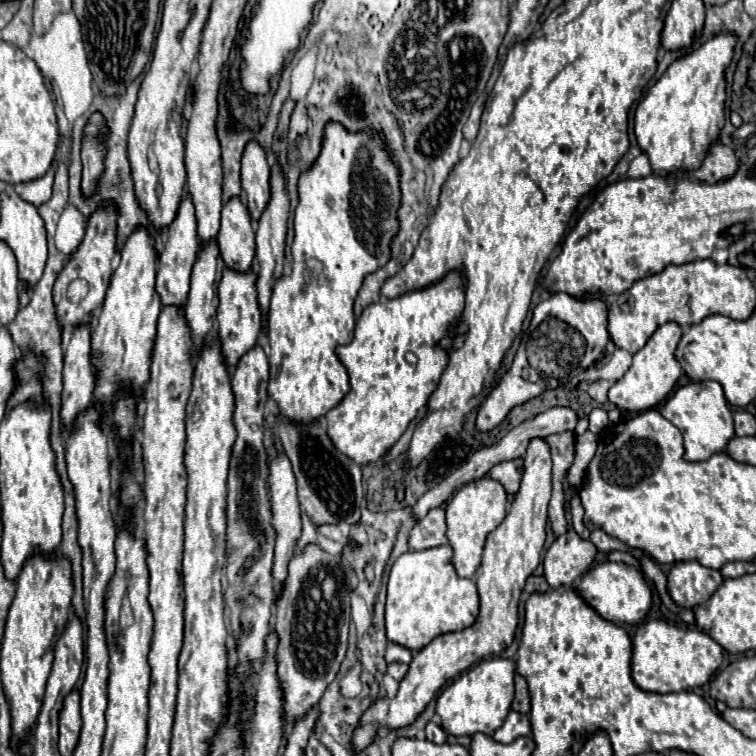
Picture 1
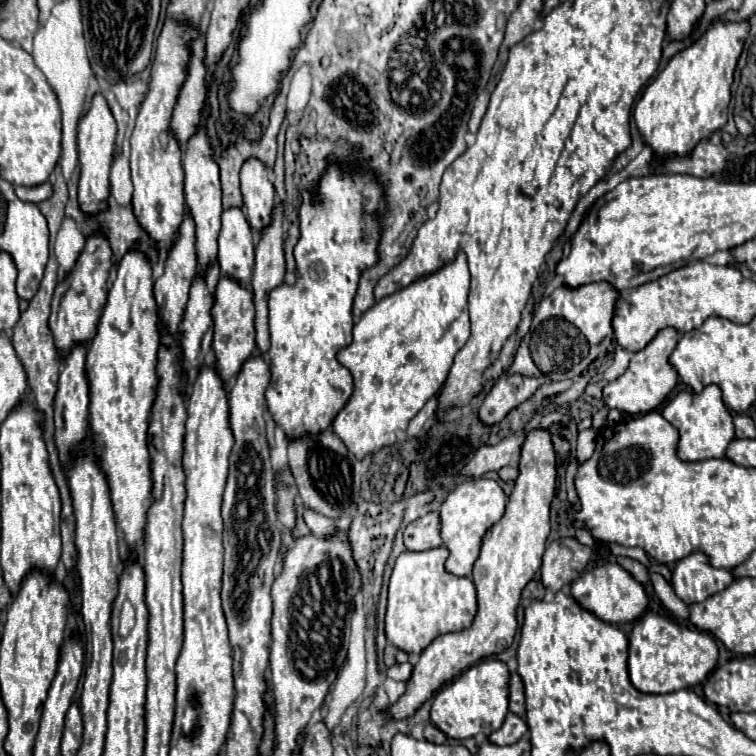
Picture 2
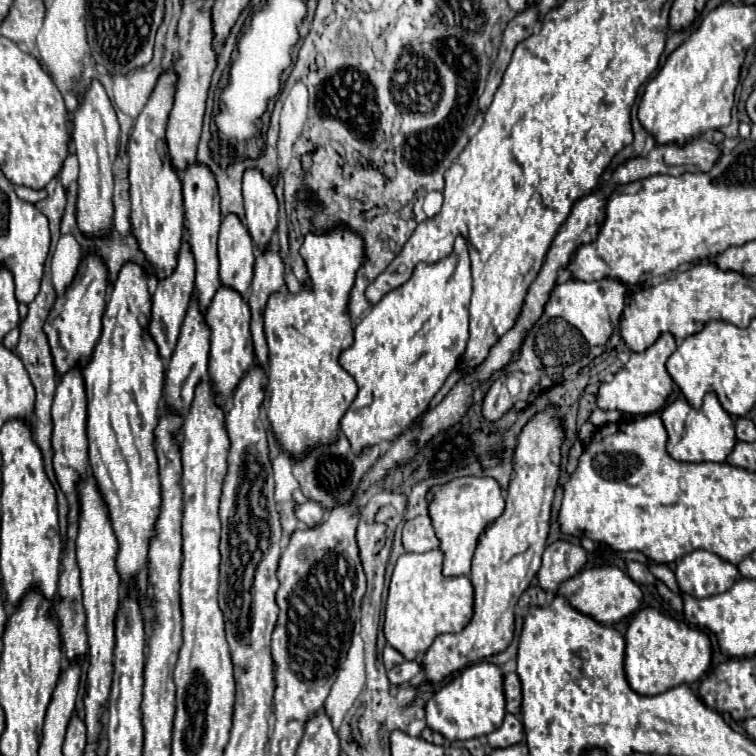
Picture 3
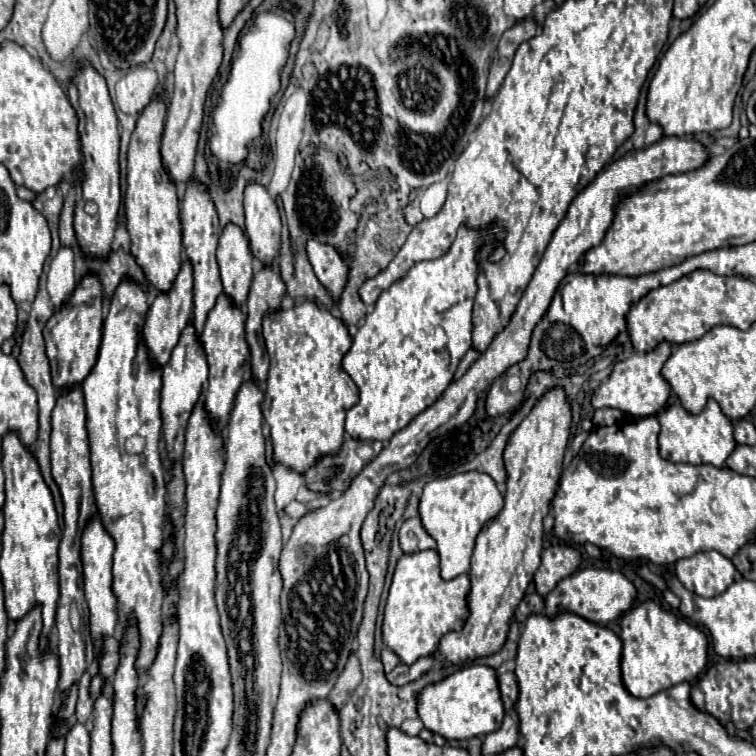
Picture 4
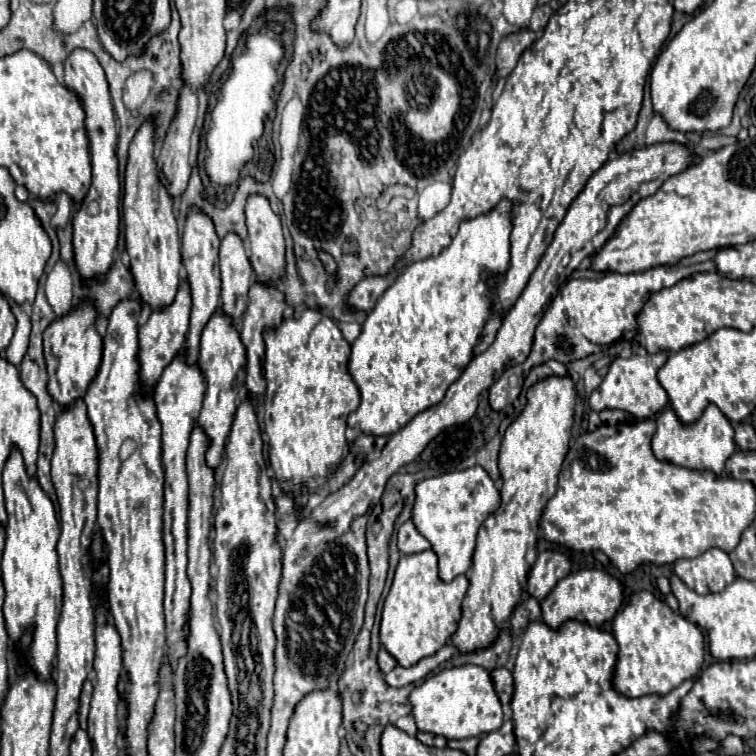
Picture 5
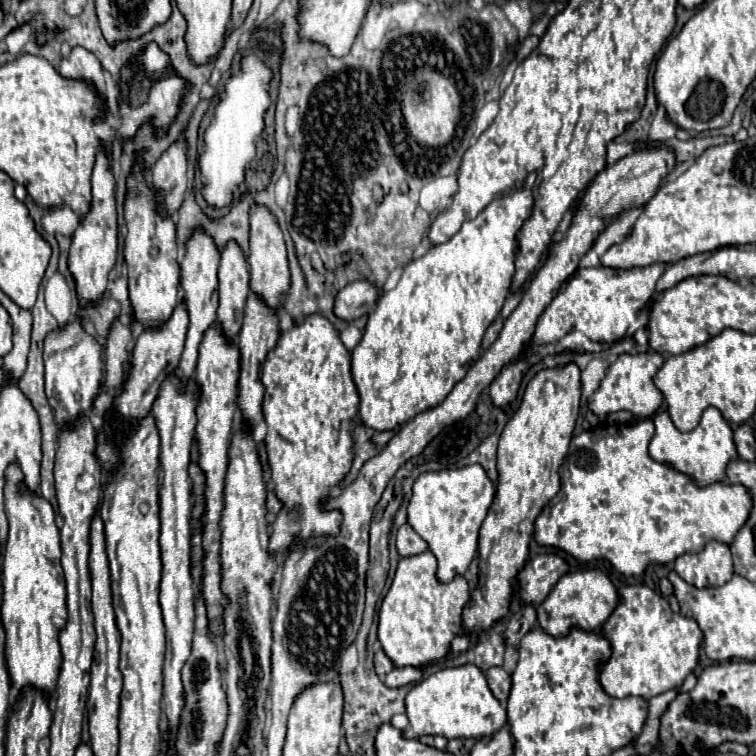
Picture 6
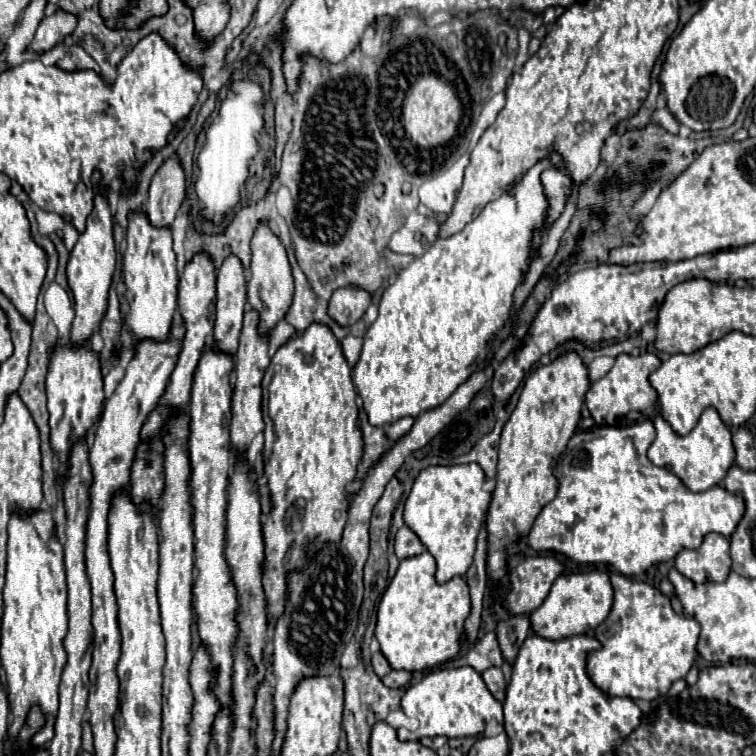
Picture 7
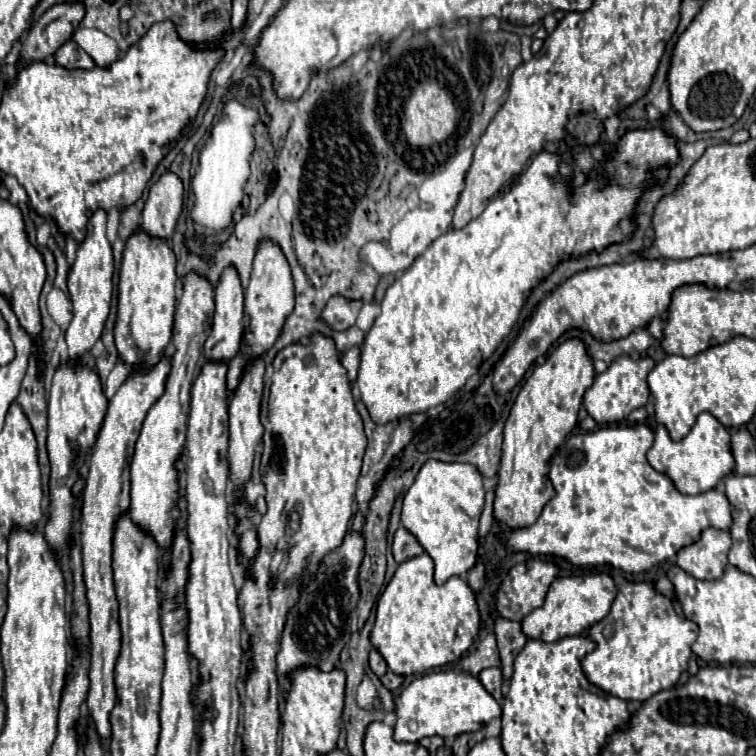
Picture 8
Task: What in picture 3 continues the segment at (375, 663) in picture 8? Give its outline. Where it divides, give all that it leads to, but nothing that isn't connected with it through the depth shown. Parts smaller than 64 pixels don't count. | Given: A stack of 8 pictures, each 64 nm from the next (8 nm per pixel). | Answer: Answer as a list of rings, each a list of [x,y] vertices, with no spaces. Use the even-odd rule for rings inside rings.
[[[386,646],[384,648],[384,664],[386,664],[386,670],[392,670],[396,664],[402,664],[404,662],[404,656],[400,652],[396,652],[392,646]]]

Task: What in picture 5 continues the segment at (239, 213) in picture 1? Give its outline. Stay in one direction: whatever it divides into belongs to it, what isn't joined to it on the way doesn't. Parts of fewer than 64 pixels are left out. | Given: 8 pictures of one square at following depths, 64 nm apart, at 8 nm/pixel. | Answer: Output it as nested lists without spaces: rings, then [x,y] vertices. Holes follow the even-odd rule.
[[[228,234],[220,244],[220,276],[222,276],[222,306],[220,310],[238,324],[252,284],[252,266],[248,262],[244,242],[236,234]]]

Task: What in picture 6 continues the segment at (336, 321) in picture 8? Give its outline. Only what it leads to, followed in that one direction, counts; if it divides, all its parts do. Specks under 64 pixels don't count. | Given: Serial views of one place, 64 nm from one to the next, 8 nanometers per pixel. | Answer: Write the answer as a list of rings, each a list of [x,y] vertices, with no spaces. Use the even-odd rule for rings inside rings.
[[[366,280],[352,282],[336,294],[334,314],[344,322],[354,322],[356,318],[370,312],[370,308],[376,304],[376,296],[378,288],[374,284]]]

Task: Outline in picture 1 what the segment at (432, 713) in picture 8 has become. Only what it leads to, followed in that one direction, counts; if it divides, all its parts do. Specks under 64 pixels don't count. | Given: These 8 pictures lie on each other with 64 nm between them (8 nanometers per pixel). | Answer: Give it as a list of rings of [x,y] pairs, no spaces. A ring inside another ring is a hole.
[[[486,658],[462,672],[436,700],[440,726],[452,736],[474,736],[478,732],[492,736],[502,726],[514,698],[514,662],[506,658]]]

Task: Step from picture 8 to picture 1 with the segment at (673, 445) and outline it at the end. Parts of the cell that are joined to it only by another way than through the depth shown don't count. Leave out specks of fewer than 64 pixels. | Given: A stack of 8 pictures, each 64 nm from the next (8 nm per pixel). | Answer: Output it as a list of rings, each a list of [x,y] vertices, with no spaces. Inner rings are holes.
[[[698,382],[678,388],[662,406],[662,416],[682,432],[684,458],[690,462],[708,460],[712,454],[724,452],[728,440],[734,438],[732,412],[718,382]]]

